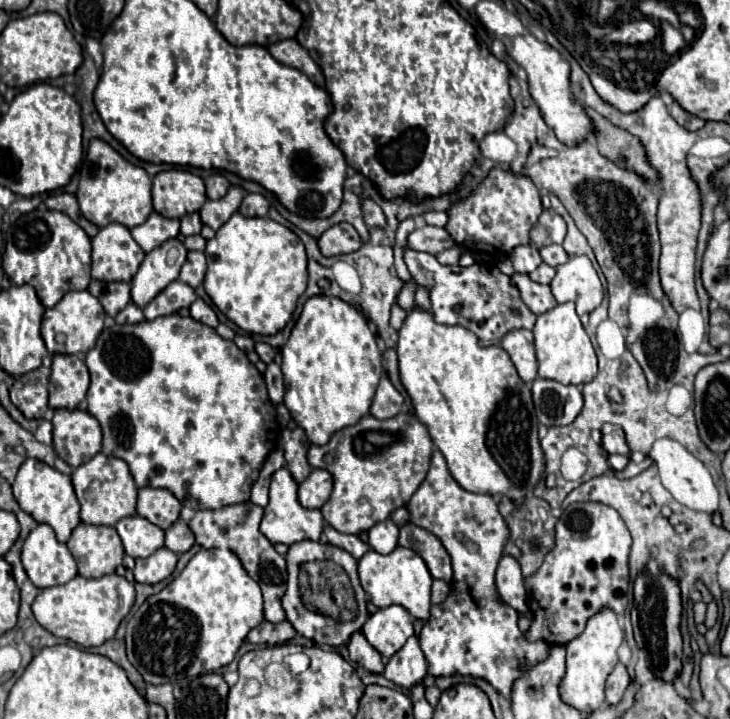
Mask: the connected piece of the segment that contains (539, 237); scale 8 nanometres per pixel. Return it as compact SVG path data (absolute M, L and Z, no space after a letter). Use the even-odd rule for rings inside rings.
M544 210L536 226L530 230L530 240L536 248L548 244L562 244L564 236L566 236L566 222L552 210Z

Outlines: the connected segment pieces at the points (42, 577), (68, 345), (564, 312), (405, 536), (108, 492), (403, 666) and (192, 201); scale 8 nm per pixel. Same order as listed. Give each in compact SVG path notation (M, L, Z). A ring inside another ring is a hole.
M38 524L24 540L22 564L36 588L66 584L78 574L70 550L56 540L48 524Z
M88 290L68 292L56 306L46 308L42 318L42 336L50 354L86 354L98 340L106 312Z
M572 302L558 304L536 318L534 344L540 378L550 378L560 384L586 384L596 376L596 354Z
M408 522L408 524L400 526L398 544L418 552L424 558L424 562L428 564L432 578L440 578L440 580L446 580L446 582L452 580L450 556L448 556L446 548L442 546L442 542L432 532Z
M98 452L92 460L88 460L86 464L78 466L72 472L72 484L76 490L78 502L82 506L80 518L86 524L114 526L120 518L136 514L136 492L138 492L138 488L134 484L130 470L128 470L128 464L120 458L106 456L106 454Z
M412 636L408 642L390 658L384 668L384 678L402 688L412 688L422 682L428 674L428 662L420 650L418 638Z
M166 170L154 176L152 186L154 210L168 218L182 218L184 214L198 212L206 202L204 182L188 170Z

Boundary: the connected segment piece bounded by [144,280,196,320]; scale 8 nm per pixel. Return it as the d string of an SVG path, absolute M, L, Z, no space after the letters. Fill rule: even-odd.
M174 280L144 308L144 316L146 316L146 320L154 320L158 316L174 314L180 308L188 308L194 300L196 300L194 288L190 288L188 284L184 284L180 280Z

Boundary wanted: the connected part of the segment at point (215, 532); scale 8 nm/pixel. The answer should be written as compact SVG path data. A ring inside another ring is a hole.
M252 502L232 504L218 510L198 510L196 516L188 522L190 530L196 536L196 542L204 548L230 548L244 564L246 572L260 584L264 594L264 618L270 622L286 620L286 612L282 608L282 596L286 592L286 560L280 556L272 542L260 532L262 508Z

